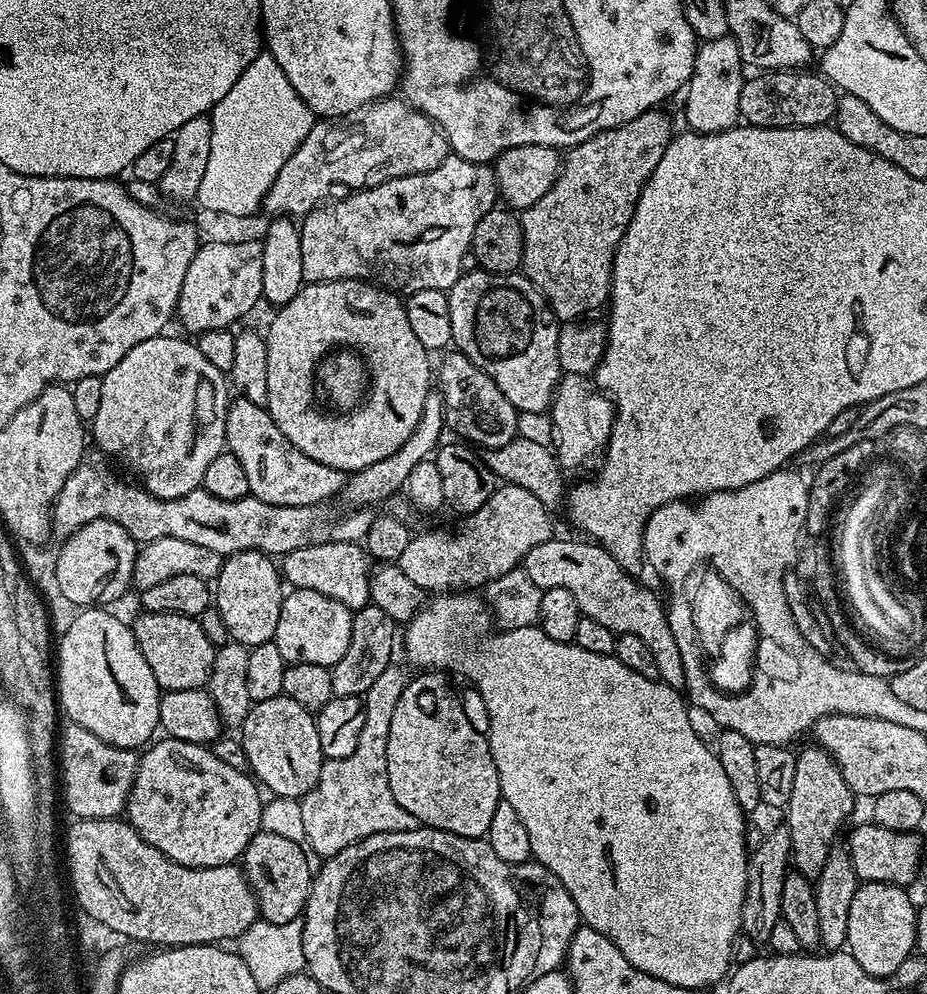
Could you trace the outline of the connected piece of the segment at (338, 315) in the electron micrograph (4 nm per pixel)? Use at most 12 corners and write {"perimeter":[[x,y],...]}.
{"perimeter":[[305,283],[266,331],[268,413],[351,474],[434,380],[395,292]]}

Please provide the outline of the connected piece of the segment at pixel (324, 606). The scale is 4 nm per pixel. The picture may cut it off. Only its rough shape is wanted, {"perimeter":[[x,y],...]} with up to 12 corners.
{"perimeter":[[292,588],[275,639],[284,663],[332,669],[353,609]]}

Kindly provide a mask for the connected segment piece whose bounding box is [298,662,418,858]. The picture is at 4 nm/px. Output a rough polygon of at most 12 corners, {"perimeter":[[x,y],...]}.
{"perimeter":[[393,662],[363,696],[348,758],[325,760],[299,803],[307,847],[327,858],[417,828],[394,802]]}

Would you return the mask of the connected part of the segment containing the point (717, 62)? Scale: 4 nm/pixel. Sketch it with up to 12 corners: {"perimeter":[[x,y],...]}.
{"perimeter":[[731,34],[703,41],[682,113],[693,132],[741,119],[746,65]]}

